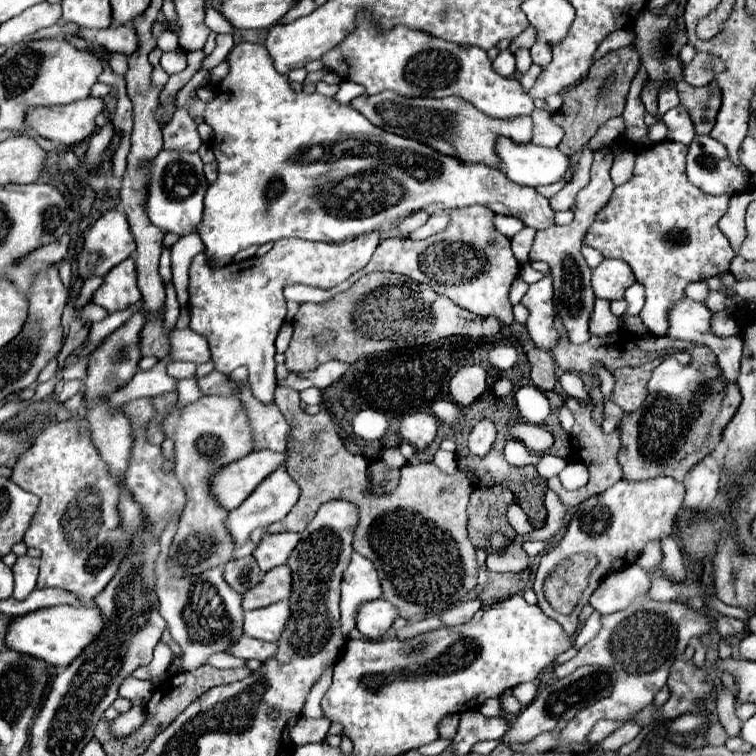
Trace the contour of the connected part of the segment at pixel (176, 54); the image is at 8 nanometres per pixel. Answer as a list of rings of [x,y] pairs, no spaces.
[[[175,49],[175,51],[163,53],[163,57],[161,57],[161,67],[163,67],[169,75],[181,73],[181,71],[187,67],[187,55],[185,55],[185,51]]]

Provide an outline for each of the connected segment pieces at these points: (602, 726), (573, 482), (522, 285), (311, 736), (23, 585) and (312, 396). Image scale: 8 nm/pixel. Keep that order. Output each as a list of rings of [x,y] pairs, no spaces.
[[[607,719],[599,721],[599,723],[593,727],[591,733],[587,735],[589,745],[595,745],[595,743],[603,741],[603,739],[605,739],[609,733],[613,733],[619,725],[621,725],[621,721],[607,721]]]
[[[569,462],[559,473],[558,477],[566,489],[575,490],[587,484],[589,480],[589,472],[583,463]]]
[[[517,275],[517,279],[515,279],[513,285],[511,285],[511,303],[513,303],[513,305],[517,305],[517,303],[523,299],[527,287],[529,287],[529,285],[527,285],[527,283]]]
[[[301,717],[289,735],[291,735],[291,741],[295,745],[321,743],[321,741],[325,741],[329,725],[331,723],[327,719],[305,719],[305,717]]]
[[[17,557],[15,565],[11,567],[15,575],[15,589],[13,597],[15,599],[25,599],[37,585],[37,575],[39,575],[39,559],[33,557]]]
[[[311,387],[311,389],[305,389],[305,391],[301,391],[301,401],[309,403],[309,405],[321,405],[321,407],[325,407],[321,391],[319,391],[319,389],[315,389],[315,387]]]

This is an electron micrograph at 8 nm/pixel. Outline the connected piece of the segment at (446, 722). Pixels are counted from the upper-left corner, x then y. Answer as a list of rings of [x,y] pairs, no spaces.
[[[447,715],[445,719],[441,719],[439,723],[439,739],[453,739],[457,733],[457,723],[459,723],[459,715]]]

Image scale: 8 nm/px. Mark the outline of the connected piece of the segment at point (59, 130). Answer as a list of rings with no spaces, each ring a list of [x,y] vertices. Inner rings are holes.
[[[87,97],[69,105],[29,109],[27,123],[41,137],[73,147],[97,131],[95,117],[103,111],[105,101],[101,97]]]

